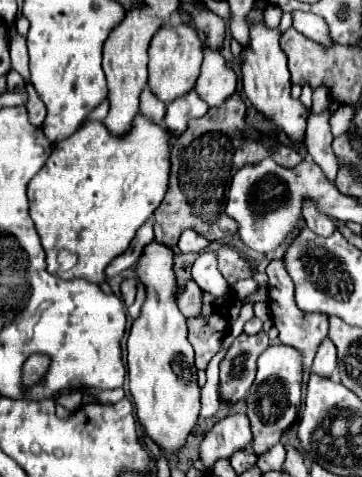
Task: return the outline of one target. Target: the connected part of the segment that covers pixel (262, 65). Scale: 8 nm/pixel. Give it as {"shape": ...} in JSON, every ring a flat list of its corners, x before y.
{"shape":[[264,16,254,18,254,24,250,26,250,42,246,48,242,48,240,60,242,60,240,76,242,76,242,84,244,84,244,94,248,96,252,106,260,114,264,114,270,122,274,122,278,130,282,130,286,136,290,136,290,140,300,146,300,156,306,158,302,136,304,136,306,118,308,118,310,110,306,110,306,106,302,106,300,100,294,100,290,96,292,82,290,82,290,72,288,72,288,58,286,58,284,50,280,48,280,30,268,28,264,24]]}

